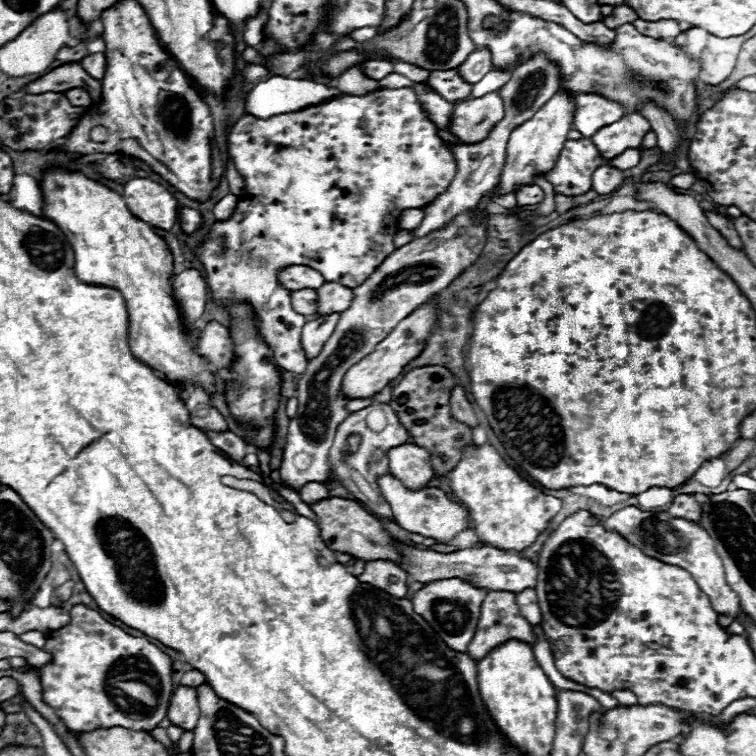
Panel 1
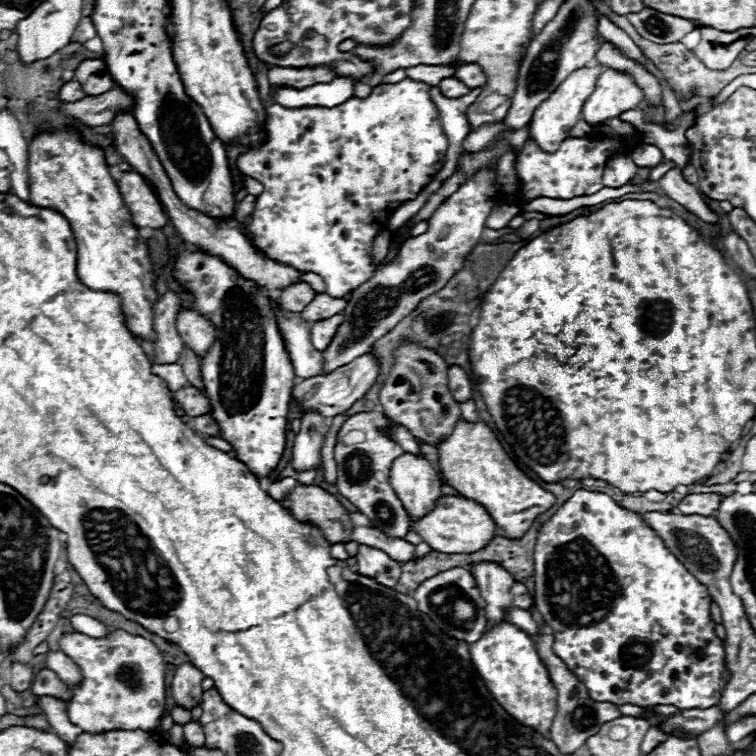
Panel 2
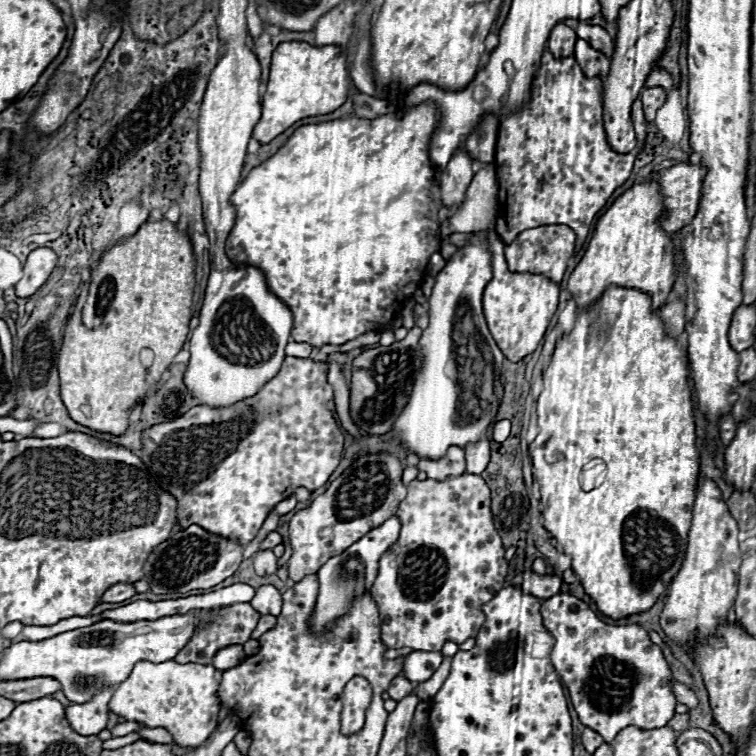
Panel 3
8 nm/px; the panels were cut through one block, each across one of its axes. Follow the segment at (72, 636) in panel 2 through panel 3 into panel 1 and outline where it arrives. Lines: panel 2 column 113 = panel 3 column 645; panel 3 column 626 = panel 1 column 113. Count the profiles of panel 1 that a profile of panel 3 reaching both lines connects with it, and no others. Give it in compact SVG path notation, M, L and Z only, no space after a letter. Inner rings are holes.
M78 604L70 610L70 624L68 626L46 634L44 650L48 650L54 656L52 664L42 666L44 702L54 708L54 712L64 720L64 724L70 730L90 732L94 728L122 726L122 728L136 730L136 732L140 732L140 730L150 732L152 728L156 728L164 720L164 716L168 712L170 696L172 696L172 660L156 644L148 642L148 638L130 636L122 628L106 622L100 616L100 612ZM118 680L140 680L140 682L154 686L156 688L156 706L144 706L132 698L126 698L126 702L124 702L124 696L120 696L120 690L114 688L114 682L118 682Z

